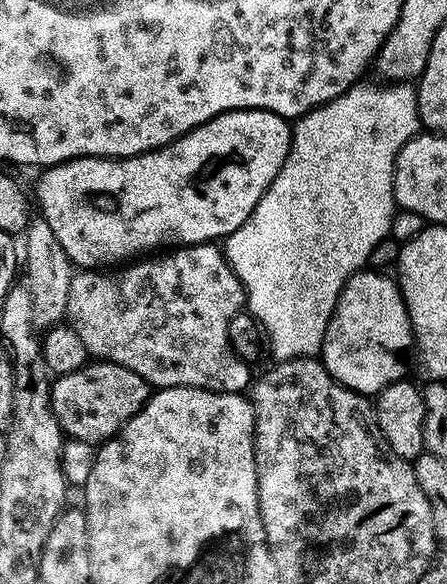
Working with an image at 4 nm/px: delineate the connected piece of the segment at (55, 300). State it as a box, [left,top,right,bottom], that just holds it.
[24,216,74,332]

